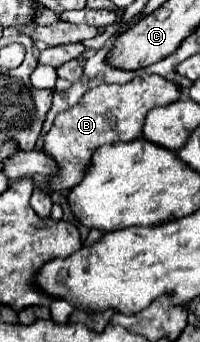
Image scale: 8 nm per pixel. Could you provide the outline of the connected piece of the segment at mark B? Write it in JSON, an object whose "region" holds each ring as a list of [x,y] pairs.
{"region":[[[144,75],[132,79],[126,85],[98,85],[86,91],[74,107],[56,115],[52,129],[44,135],[42,151],[50,155],[58,165],[58,173],[54,173],[48,181],[50,189],[66,191],[78,185],[78,179],[82,179],[82,169],[86,169],[90,155],[100,145],[138,139],[142,135],[142,119],[146,117],[146,111],[164,107],[178,99],[180,89],[160,75]]]}

